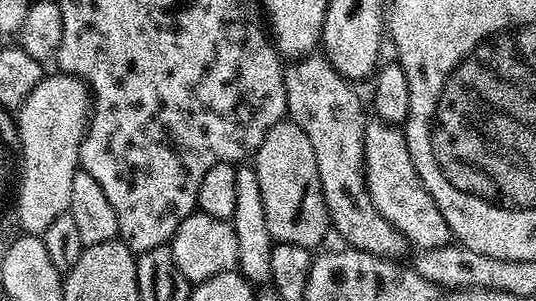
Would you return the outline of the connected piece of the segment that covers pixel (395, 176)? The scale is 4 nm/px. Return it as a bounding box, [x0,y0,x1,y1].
[365,122,451,249]

